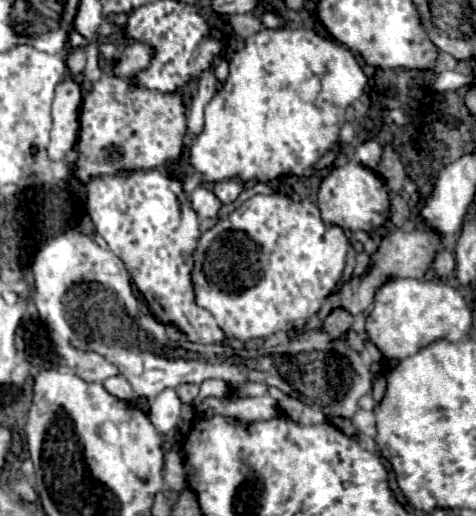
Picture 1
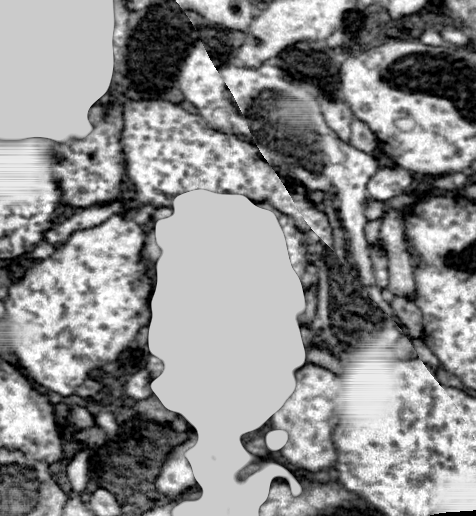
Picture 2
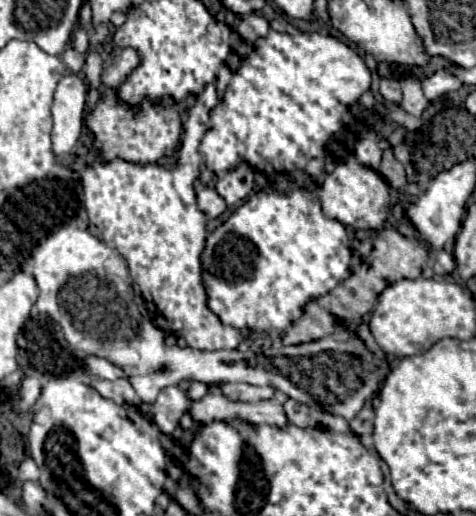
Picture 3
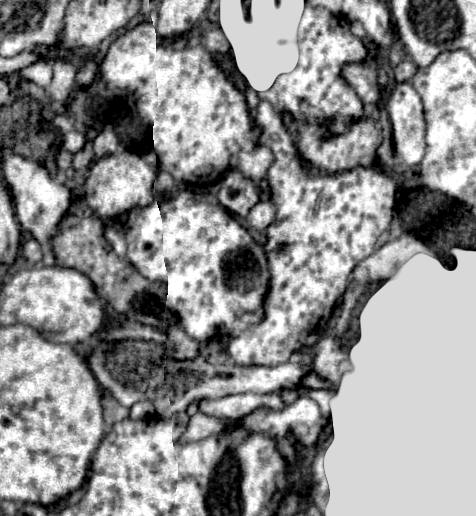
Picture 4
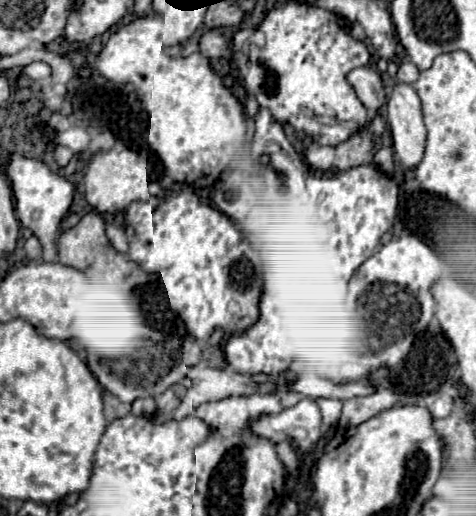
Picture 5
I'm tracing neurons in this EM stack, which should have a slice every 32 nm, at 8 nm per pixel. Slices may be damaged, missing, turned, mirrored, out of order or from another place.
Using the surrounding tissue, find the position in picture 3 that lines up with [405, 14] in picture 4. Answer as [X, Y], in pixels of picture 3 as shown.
[70, 2]

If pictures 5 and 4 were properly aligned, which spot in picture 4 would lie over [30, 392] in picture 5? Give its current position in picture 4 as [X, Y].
[30, 396]

